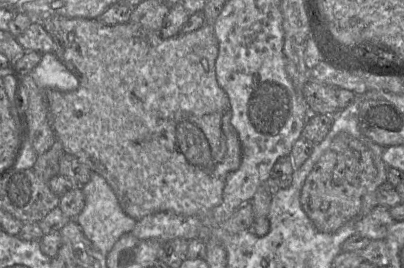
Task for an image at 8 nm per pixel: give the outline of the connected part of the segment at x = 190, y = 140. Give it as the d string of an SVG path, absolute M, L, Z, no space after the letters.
M53 16L52 24L60 28L62 44L56 47L55 55L74 73L79 86L71 92L44 89L46 103L50 114L50 125L56 139L63 145L64 153L75 156L94 173L103 177L114 191L121 209L136 222L142 218L159 212L171 212L183 216L196 216L207 221L208 214L222 202L223 190L228 175L236 171L242 160L242 146L238 133L231 123L232 110L229 98L217 81L215 65L219 52L219 43L213 25L204 25L187 34L178 34L171 38L162 38L143 26L127 22L106 25L98 19L68 18Z

